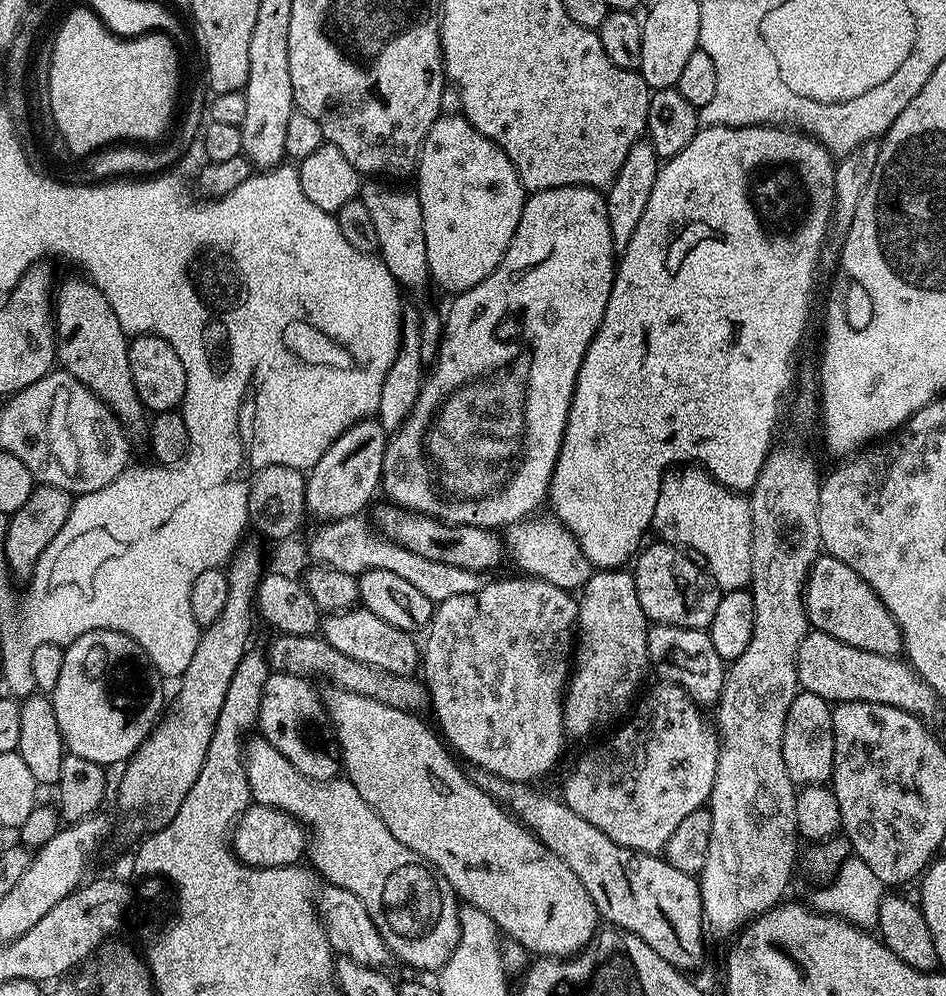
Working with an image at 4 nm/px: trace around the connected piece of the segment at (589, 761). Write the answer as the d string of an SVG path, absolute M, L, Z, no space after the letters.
M671 682L660 683L664 684L654 685L648 693L645 691L643 695L639 697L638 703L635 705L635 708L637 707L636 713L634 713L634 708L631 715L619 725L621 728L609 738L608 744L600 744L597 748L586 749L585 752L569 766L568 773L564 776L564 793L562 793L562 799L565 804L570 806L570 810L574 810L574 814L578 814L578 818L586 818L586 822L590 822L590 826L598 826L598 830L602 830L602 834L606 834L606 838L618 842L618 846L626 846L636 852L650 852L653 854L663 853L664 847L668 844L670 834L674 834L674 830L678 830L678 826L682 826L682 818L686 818L686 814L694 814L694 810L698 810L707 805L708 799L712 796L714 774L718 770L718 754L720 753L720 738L717 725L713 723L709 717L708 721L707 718L700 713L703 712L701 705L695 704L695 702L686 695L680 685Z

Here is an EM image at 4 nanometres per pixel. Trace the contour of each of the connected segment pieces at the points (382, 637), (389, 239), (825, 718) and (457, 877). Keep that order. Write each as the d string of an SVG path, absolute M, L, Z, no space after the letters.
M363 606L325 615L322 620L322 635L326 642L330 642L330 646L334 646L334 650L342 650L346 658L390 670L390 674L411 676L422 664L422 652L417 641L416 644L412 641L415 640L413 633L398 630L390 626L390 622L382 622L378 614L370 614Z
M380 180L365 181L361 185L359 199L369 211L377 230L378 255L390 270L391 276L405 289L420 288L430 280L420 197L411 189L402 190L386 184L389 183Z
M797 691L788 711L784 727L784 761L786 774L793 784L828 784L834 770L834 726L832 725L833 705L818 698L818 694Z
M328 686L325 689L322 692L322 699L324 708L328 711L328 717L332 720L332 731L336 733L343 775L354 786L354 790L358 790L358 794L362 794L362 798L375 810L378 818L382 818L382 822L386 822L386 830L390 830L390 834L394 834L394 838L398 838L398 842L402 842L402 846L410 846L410 850L414 850L414 854L421 856L427 864L431 864L437 872L444 875L446 882L450 882L457 897L465 905L472 905L478 910L484 911L502 930L503 935L505 937L508 935L509 941L521 944L529 953L535 954L537 952L535 955L540 958L567 958L576 955L585 944L588 944L592 935L598 931L598 923L596 924L598 913L590 894L586 894L586 886L582 886L582 882L578 882L578 874L574 874L574 870L570 870L570 866L566 866L566 862L562 862L562 858L558 858L558 854L554 854L554 850L547 848L519 820L509 815L501 805L490 798L490 794L483 792L472 781L472 777L467 771L463 772L452 761L454 759L453 753L449 751L445 741L441 739L434 728L432 730L428 725L423 724L420 721L423 719L419 715L403 712L394 706L386 706L382 702L374 702L374 698L362 698L362 694L350 694L344 688Z

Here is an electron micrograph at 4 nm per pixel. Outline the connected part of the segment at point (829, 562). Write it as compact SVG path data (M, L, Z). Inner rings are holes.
M821 554L816 557L812 569L808 571L808 583L804 585L804 609L808 611L809 625L815 631L825 632L850 646L858 646L858 650L870 650L870 654L899 657L904 650L904 639L900 633L898 622L886 610L886 606L874 594L874 590L846 562L838 562L838 558Z

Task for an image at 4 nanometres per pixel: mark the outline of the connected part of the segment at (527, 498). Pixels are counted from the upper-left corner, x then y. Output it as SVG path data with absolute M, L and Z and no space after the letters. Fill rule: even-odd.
M575 184L574 186L558 186L550 190L542 190L541 192L533 192L525 199L524 209L522 210L522 218L518 218L518 230L514 234L514 238L510 242L510 246L506 250L506 254L502 258L502 262L496 269L491 272L482 282L478 282L478 286L474 286L470 290L459 293L455 297L456 300L452 304L452 309L446 312L446 319L443 321L443 336L440 340L440 349L437 351L436 361L431 365L430 371L424 377L424 385L418 394L418 402L414 402L414 406L410 410L410 414L406 418L406 422L402 422L402 426L397 432L391 433L388 441L388 449L384 455L384 465L382 466L382 492L391 503L398 508L407 508L409 512L420 512L424 516L434 516L438 520L444 521L445 524L465 524L466 526L478 526L479 528L487 528L489 530L500 530L509 524L518 523L525 518L531 517L532 512L541 503L542 505L548 498L548 487L552 481L554 474L554 466L558 462L558 454L562 446L562 438L566 430L566 418L570 410L570 402L574 394L574 386L578 378L578 370L582 366L582 358L586 354L586 350L590 346L590 342L594 338L594 334L600 329L602 318L606 314L606 302L610 302L610 290L612 289L612 280L616 277L616 269L618 267L618 253L612 235L610 234L610 222L608 221L608 202L607 199L595 188L583 188Z

